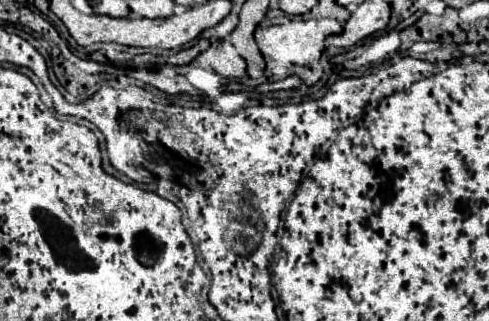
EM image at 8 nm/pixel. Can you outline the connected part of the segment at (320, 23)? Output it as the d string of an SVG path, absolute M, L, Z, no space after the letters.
M321 18L321 20L287 20L277 26L263 28L259 36L259 48L265 58L277 60L281 64L301 64L311 66L319 60L321 52L325 50L325 38L329 34L341 32L341 22L335 18Z

